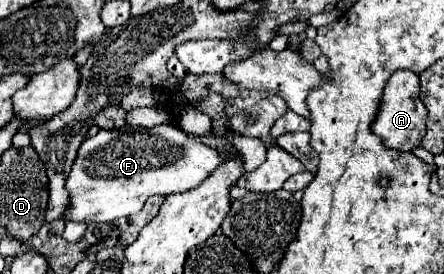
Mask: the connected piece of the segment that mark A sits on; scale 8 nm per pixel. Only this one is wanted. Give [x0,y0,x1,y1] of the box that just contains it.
[372,70,426,152]

